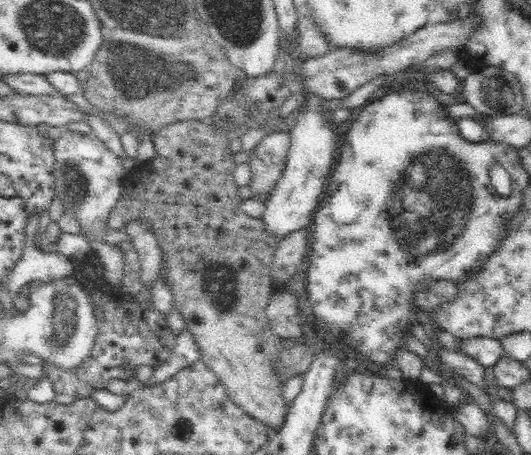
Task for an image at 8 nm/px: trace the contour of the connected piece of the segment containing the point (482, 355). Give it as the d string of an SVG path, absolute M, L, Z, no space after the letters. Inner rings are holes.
M455 336L459 350L469 355L477 364L483 368L493 366L497 362L497 358L502 355L501 345L497 339L489 336Z

